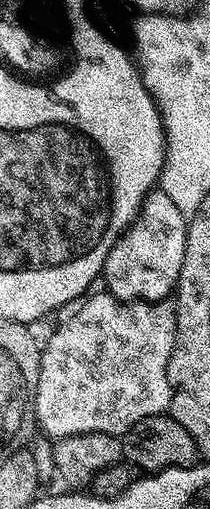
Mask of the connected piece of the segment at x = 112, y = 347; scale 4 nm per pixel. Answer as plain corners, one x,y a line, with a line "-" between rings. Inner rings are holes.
99,293
85,297
75,307
77,310
49,336
48,343
43,343
40,352
36,424
52,440
69,438
75,434
123,436
138,420
163,414
172,405
168,365
176,339
176,312
173,303
168,300
120,302
112,294

